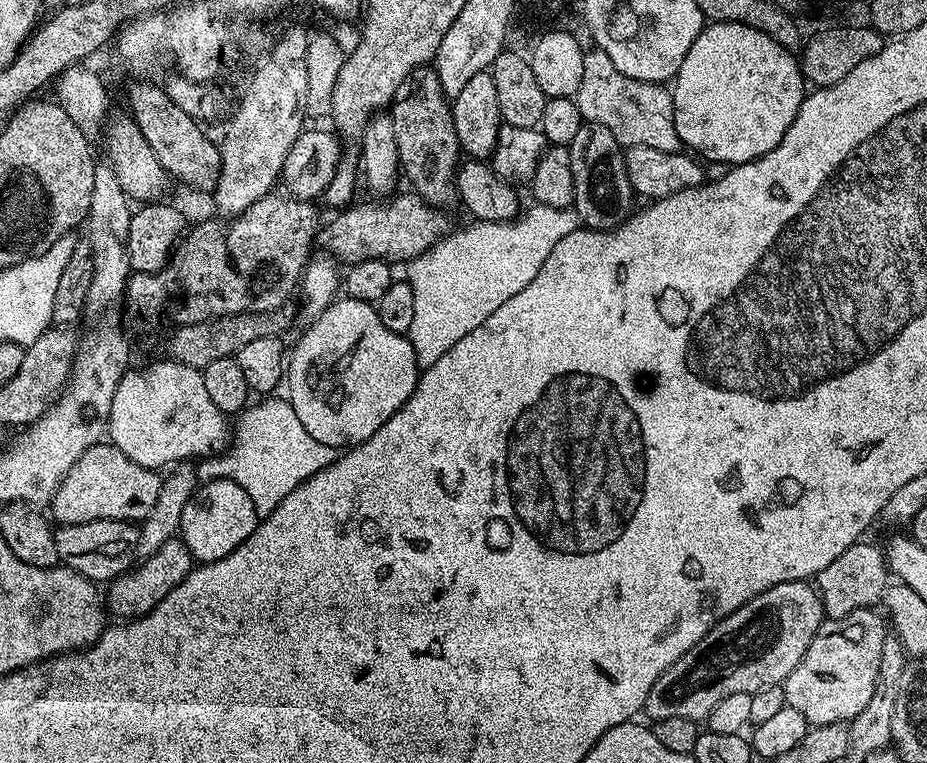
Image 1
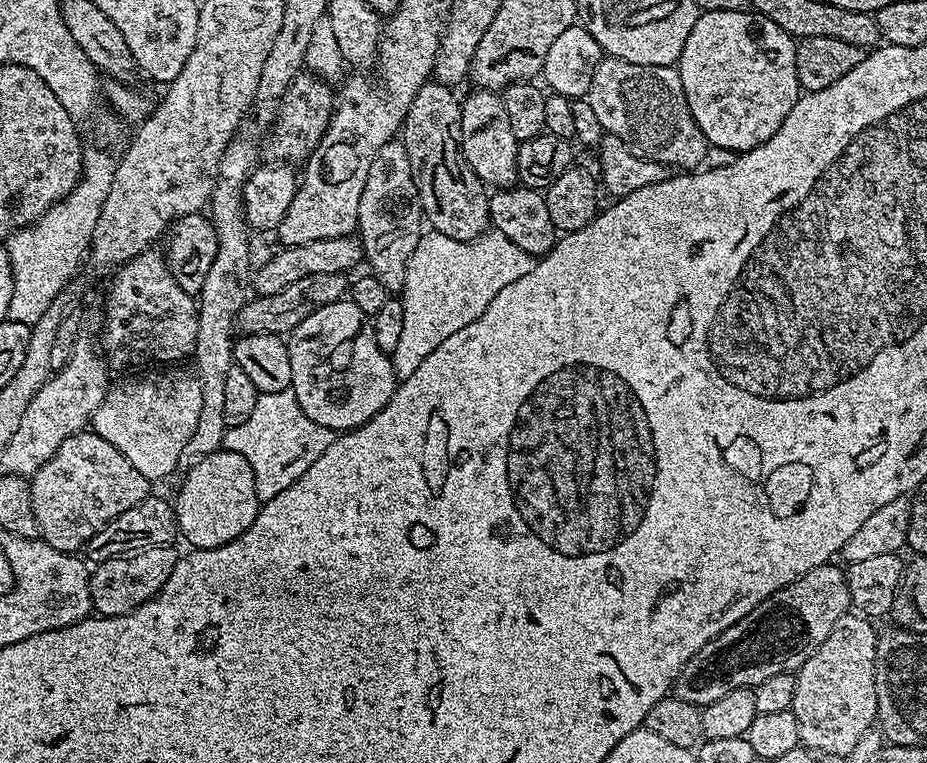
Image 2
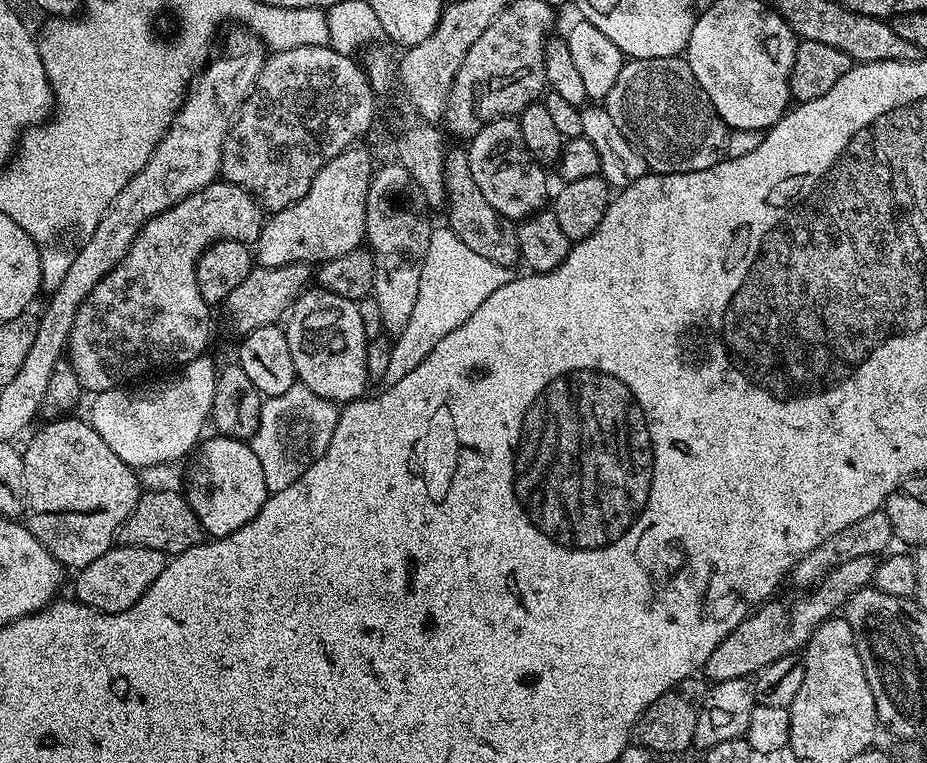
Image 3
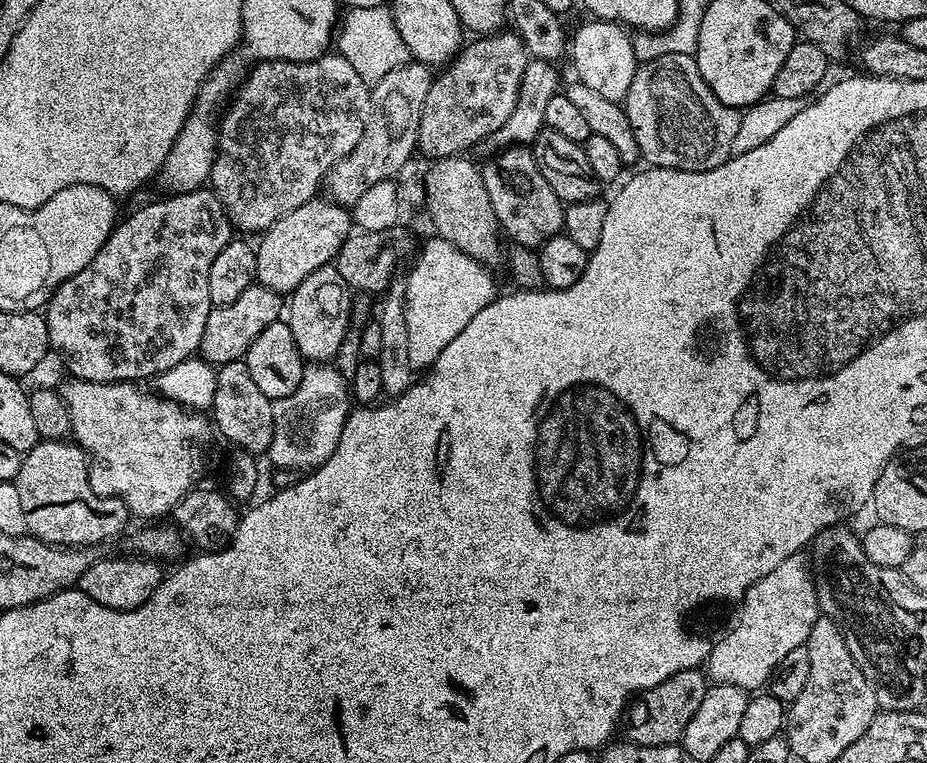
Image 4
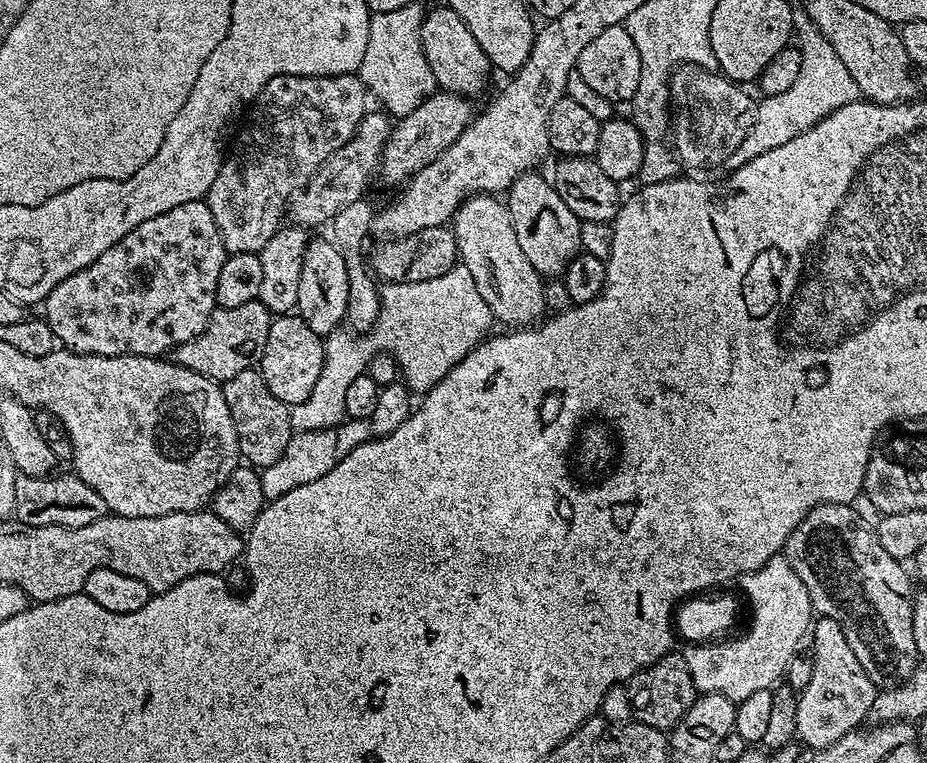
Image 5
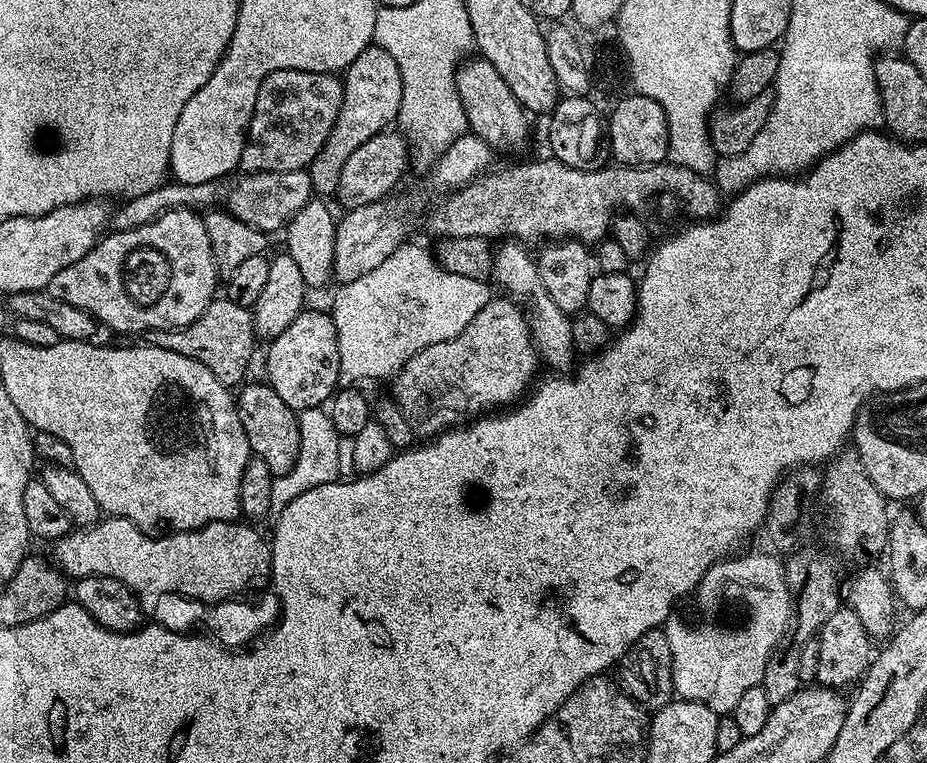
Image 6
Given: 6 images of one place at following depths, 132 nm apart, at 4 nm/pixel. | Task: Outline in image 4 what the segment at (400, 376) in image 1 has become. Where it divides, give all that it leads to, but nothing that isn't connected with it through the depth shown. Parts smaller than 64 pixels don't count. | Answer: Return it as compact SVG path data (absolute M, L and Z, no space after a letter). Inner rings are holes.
M332 264L306 274L296 289L291 292L286 304L286 323L294 334L294 342L301 356L308 362L332 362L344 344L344 335L348 332L348 315L352 312L350 289L342 274Z

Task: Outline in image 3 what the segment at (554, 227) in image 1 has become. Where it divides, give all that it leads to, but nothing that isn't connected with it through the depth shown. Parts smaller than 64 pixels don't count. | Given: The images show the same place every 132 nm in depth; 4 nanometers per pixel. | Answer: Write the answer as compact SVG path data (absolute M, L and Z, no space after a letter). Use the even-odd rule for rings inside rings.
M433 227L430 246L426 250L426 262L422 266L422 282L418 282L418 302L414 302L414 310L410 313L410 322L406 322L406 330L395 337L387 383L393 384L398 382L398 378L406 378L406 374L417 368L418 362L422 362L422 358L426 358L426 354L430 354L430 350L434 350L434 346L438 346L438 342L442 342L446 334L450 334L450 330L458 330L458 326L462 326L462 322L466 322L466 318L470 318L470 314L474 314L474 310L478 310L478 306L482 306L482 302L486 302L486 298L490 298L490 294L494 294L498 286L506 286L506 282L513 279L513 276L513 269L498 266L498 262L490 262L490 258L482 258L482 254L474 254L474 250L470 250L466 242L459 240L451 228Z

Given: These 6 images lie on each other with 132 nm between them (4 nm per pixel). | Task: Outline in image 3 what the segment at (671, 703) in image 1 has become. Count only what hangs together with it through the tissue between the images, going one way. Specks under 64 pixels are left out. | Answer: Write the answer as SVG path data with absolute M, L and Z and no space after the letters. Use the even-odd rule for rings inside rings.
M875 556L850 558L830 574L826 574L811 591L804 590L785 606L780 598L773 598L744 617L744 621L716 647L714 654L704 663L703 675L712 682L726 682L734 678L748 678L762 671L770 662L783 656L799 653L818 625L832 619L848 603L848 597L869 587L876 579Z

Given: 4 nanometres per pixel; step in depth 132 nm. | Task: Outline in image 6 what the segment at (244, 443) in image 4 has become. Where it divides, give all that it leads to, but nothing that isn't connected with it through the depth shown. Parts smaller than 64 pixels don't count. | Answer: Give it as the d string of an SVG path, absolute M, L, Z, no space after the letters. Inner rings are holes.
M266 382L247 384L245 383L239 389L239 391L241 390L240 396L238 392L238 395L235 397L235 402L236 409L238 410L238 418L242 422L242 430L246 430L248 445L252 447L252 456L257 460L266 462L266 466L270 466L273 477L286 474L290 470L294 470L294 464L298 462L298 452L300 450L299 415L295 408L286 406L286 402L282 402L282 398L278 398L278 394L274 394L274 390Z

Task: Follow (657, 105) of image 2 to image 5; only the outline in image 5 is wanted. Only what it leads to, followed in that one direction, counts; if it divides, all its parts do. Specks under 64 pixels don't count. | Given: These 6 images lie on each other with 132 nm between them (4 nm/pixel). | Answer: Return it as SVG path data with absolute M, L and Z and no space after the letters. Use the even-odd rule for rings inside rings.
M681 64L672 69L668 81L670 104L674 111L670 116L670 144L681 165L692 168L704 168L707 164L723 165L726 157L738 149L747 132L754 124L757 109L757 97L743 92L737 81L707 67L696 64Z

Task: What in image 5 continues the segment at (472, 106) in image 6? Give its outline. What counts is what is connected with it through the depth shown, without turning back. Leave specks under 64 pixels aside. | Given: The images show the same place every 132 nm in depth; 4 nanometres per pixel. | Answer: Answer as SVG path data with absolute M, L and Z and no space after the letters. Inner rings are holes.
M447 6L429 11L420 27L420 41L426 62L436 79L437 89L452 92L455 96L476 98L488 80L490 65L482 46L474 42L474 34L466 30L462 18L458 18L458 14Z

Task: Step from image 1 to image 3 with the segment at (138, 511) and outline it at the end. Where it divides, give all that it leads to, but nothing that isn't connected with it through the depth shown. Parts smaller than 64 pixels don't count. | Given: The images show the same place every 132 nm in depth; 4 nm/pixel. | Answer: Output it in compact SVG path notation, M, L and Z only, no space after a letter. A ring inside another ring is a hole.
M69 414L58 420L49 420L32 436L28 449L23 449L24 477L24 515L23 523L50 550L52 557L68 570L79 570L90 566L94 558L102 558L117 539L122 522L134 510L142 485L137 469L131 468L94 430L87 419Z

